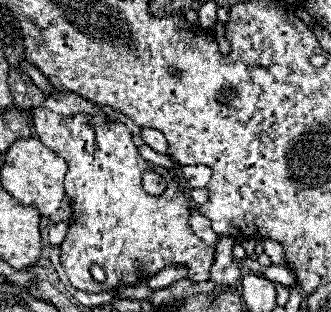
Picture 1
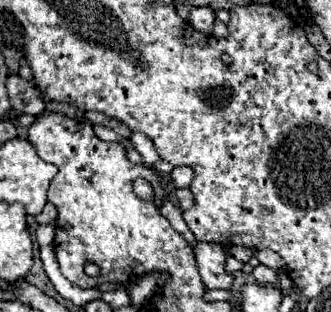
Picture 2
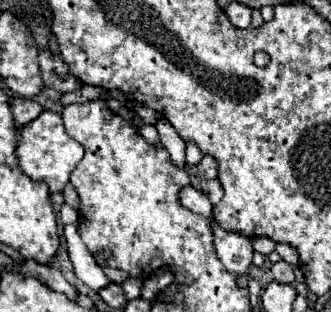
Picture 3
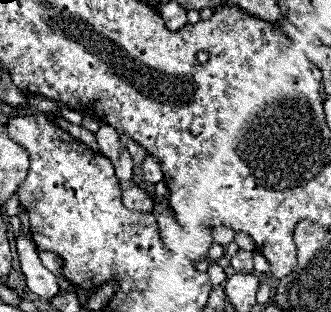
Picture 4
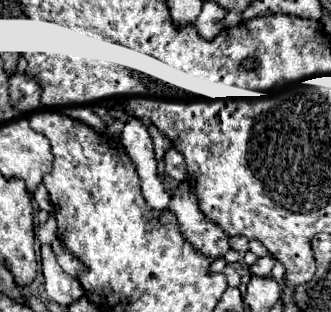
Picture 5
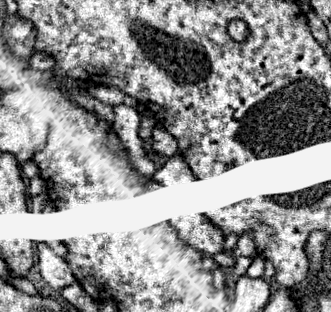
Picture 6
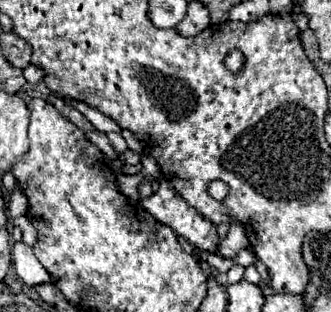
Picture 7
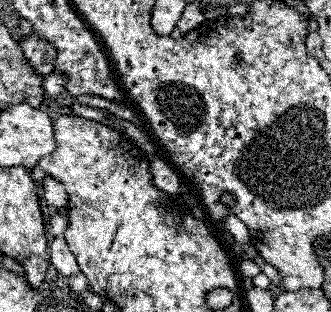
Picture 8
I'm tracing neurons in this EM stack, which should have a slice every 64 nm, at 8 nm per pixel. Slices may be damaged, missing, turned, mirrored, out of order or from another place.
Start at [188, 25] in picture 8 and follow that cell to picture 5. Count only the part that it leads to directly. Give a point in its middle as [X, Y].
[210, 22]

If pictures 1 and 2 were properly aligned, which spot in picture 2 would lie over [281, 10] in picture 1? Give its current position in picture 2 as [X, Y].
[281, 15]

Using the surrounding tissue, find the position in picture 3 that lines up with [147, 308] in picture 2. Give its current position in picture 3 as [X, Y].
[167, 298]

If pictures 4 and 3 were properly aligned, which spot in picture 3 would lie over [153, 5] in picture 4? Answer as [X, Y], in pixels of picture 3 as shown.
[217, 2]

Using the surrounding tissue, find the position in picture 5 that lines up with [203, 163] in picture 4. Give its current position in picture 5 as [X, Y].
[222, 157]

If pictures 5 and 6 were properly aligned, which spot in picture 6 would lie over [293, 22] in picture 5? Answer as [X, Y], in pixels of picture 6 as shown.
[274, 3]

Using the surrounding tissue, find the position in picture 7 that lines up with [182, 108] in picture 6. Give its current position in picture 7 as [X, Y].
[172, 135]

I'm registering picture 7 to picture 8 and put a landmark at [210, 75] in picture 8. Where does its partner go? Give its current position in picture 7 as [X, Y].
[204, 77]

